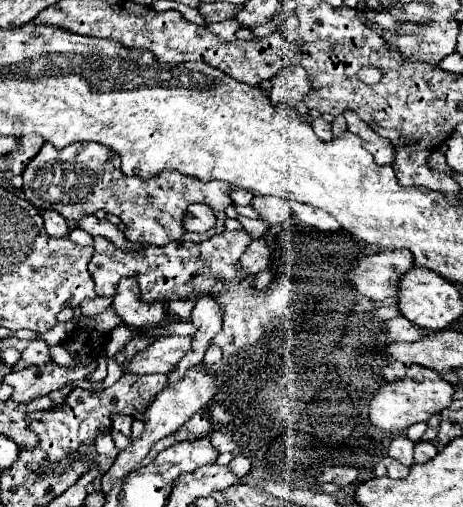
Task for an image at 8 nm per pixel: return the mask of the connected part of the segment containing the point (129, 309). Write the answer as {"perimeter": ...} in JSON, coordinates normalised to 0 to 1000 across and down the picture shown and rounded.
{"perimeter":[[[259,552],[251,564],[251,584],[242,604],[251,619],[281,643],[337,643],[354,627],[354,596],[337,592],[337,600],[311,600],[302,592],[302,568],[294,568],[294,552]]]}

